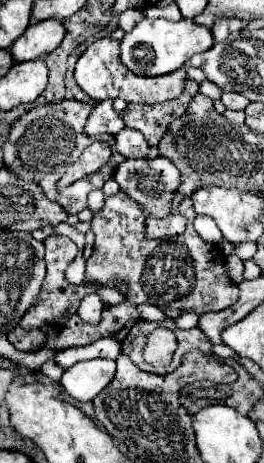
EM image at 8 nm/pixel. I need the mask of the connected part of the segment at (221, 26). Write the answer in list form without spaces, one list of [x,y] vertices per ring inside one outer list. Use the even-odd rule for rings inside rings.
[[[221,18],[221,20],[217,20],[217,22],[213,24],[211,32],[213,32],[215,40],[221,42],[221,40],[225,40],[231,32],[237,32],[237,30],[241,30],[241,28],[245,28],[245,26],[247,26],[247,22],[243,22],[243,20],[237,20],[237,18]]]

